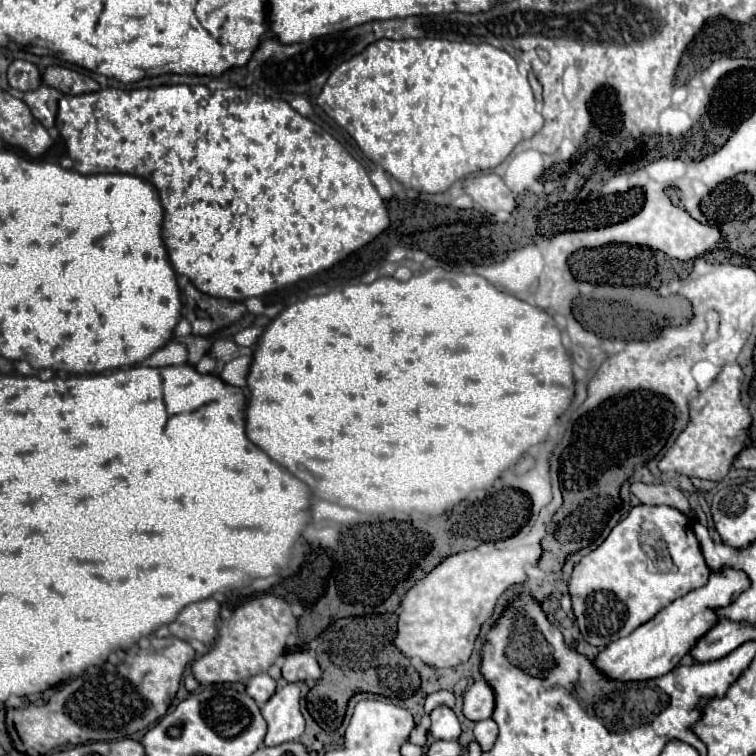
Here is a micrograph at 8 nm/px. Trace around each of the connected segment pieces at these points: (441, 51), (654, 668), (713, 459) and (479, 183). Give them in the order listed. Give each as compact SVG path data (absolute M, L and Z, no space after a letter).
M423 38L423 40L399 40L399 42L395 42L395 40L379 40L379 42L371 44L371 46L367 46L361 54L357 54L351 60L343 62L329 76L325 88L317 96L317 104L323 108L323 112L329 118L333 118L341 128L345 128L351 134L351 138L359 144L361 152L371 162L375 162L385 172L389 172L405 188L411 188L411 190L417 190L417 192L425 192L425 194L445 192L451 184L455 184L457 180L463 180L469 174L493 170L495 166L499 166L513 152L513 148L519 142L523 142L527 138L533 138L543 128L543 116L537 110L537 102L533 98L533 90L529 86L527 76L523 76L519 72L517 62L505 50L499 50L499 48L491 46L491 44L469 44L469 42L431 40L431 38Z
M725 566L719 572L711 572L709 582L693 592L689 592L687 596L683 596L681 600L671 602L669 606L665 606L655 618L651 618L649 622L645 622L643 626L639 626L637 630L633 630L627 638L621 638L617 642L611 642L597 658L595 658L595 666L609 678L615 680L651 680L651 678L659 678L667 672L671 672L679 660L683 656L687 656L691 652L691 646L695 646L695 642L699 642L699 638L703 638L703 634L707 634L707 630L711 630L711 626L715 626L719 622L717 616L717 608L723 606L731 606L731 602L735 602L735 598L745 592L751 586L747 574L743 574L743 570L735 570Z
M725 364L715 382L707 390L701 390L699 396L689 402L689 424L685 426L685 430L681 430L675 444L667 448L667 452L659 460L657 466L661 472L675 470L685 476L707 480L721 480L727 474L733 458L751 442L751 414L739 400L741 380L741 366Z
M481 174L463 180L463 190L473 198L475 204L485 208L489 214L499 210L511 212L515 208L515 196L497 174Z

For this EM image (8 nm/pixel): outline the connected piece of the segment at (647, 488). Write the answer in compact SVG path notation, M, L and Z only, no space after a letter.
M633 482L629 486L631 494L637 496L643 504L667 504L673 506L677 510L681 510L683 514L689 514L689 502L685 498L685 494L671 486L671 484L643 484L643 482Z

